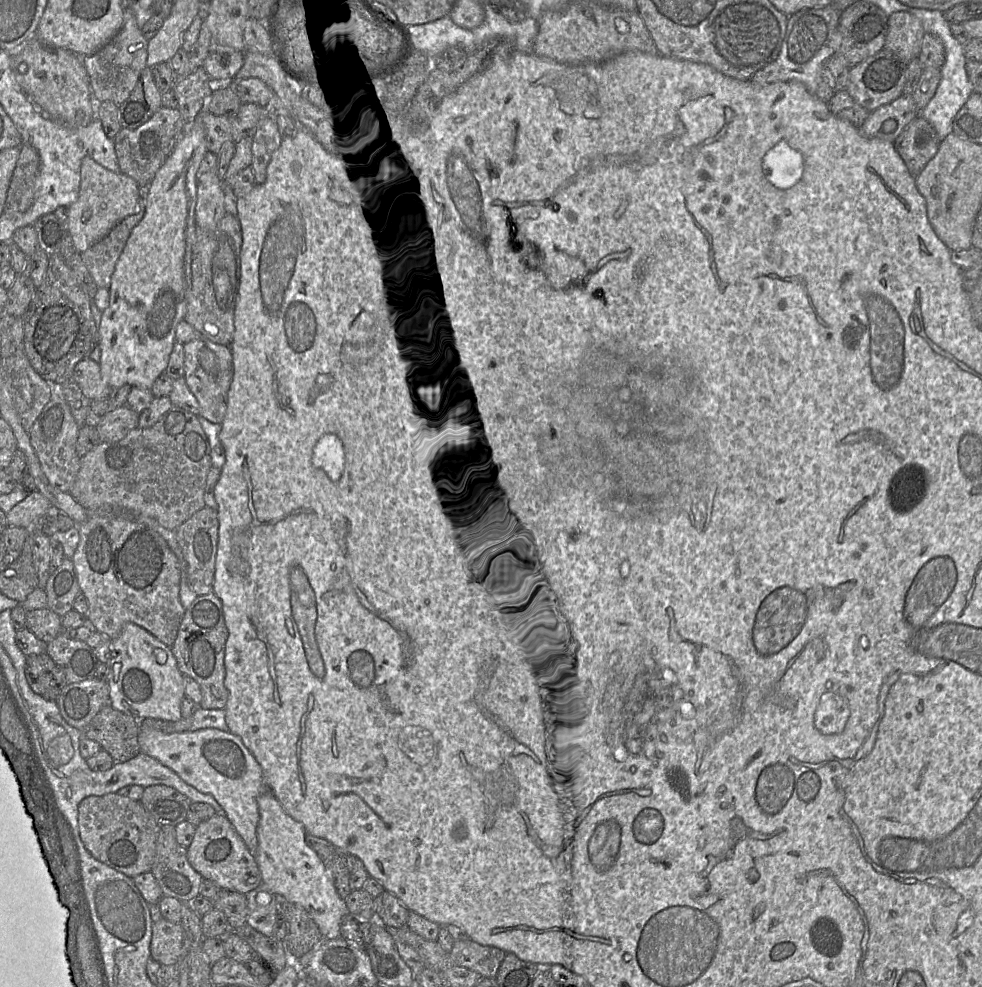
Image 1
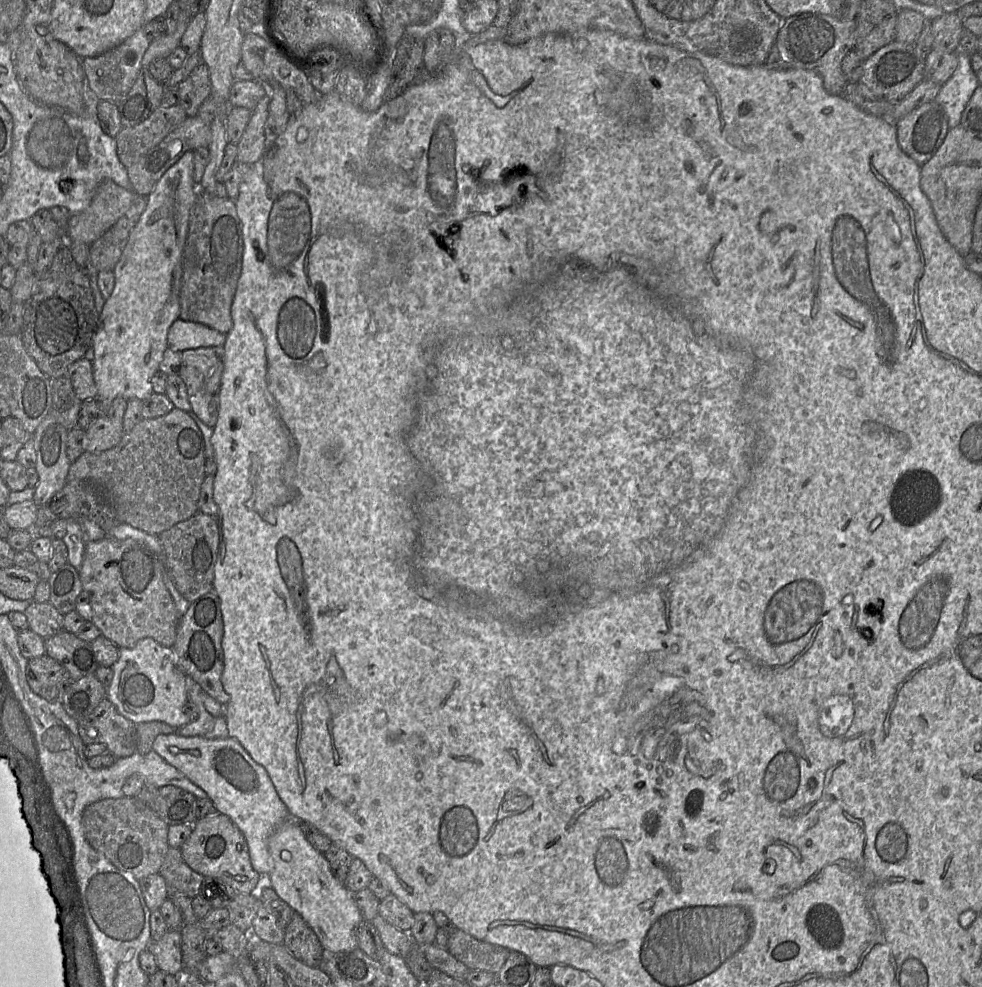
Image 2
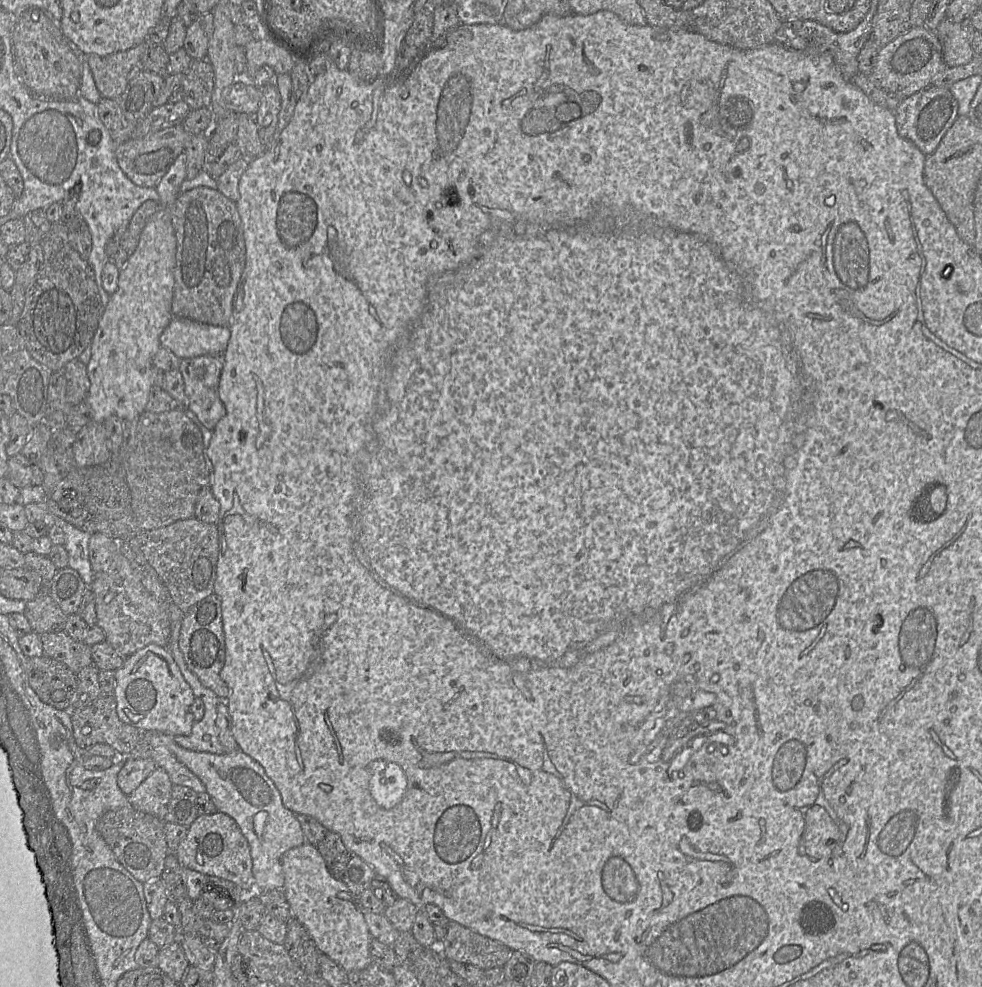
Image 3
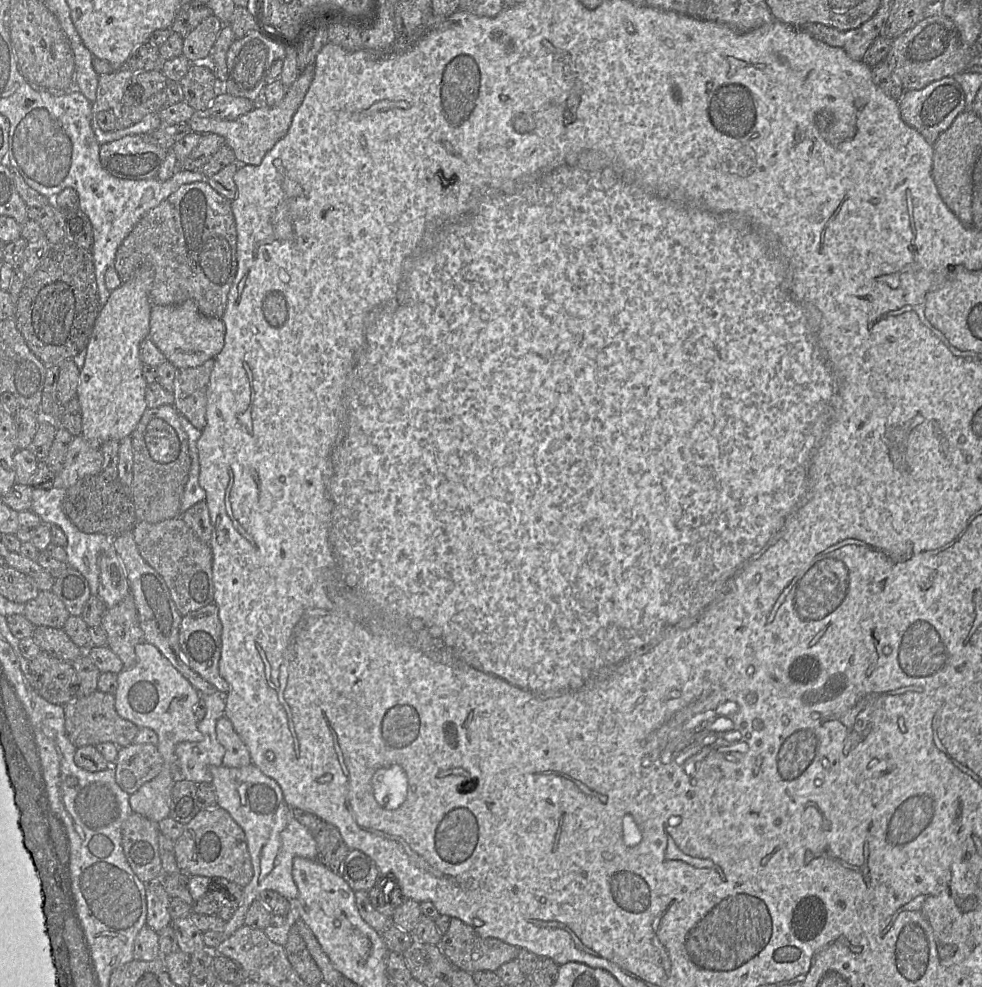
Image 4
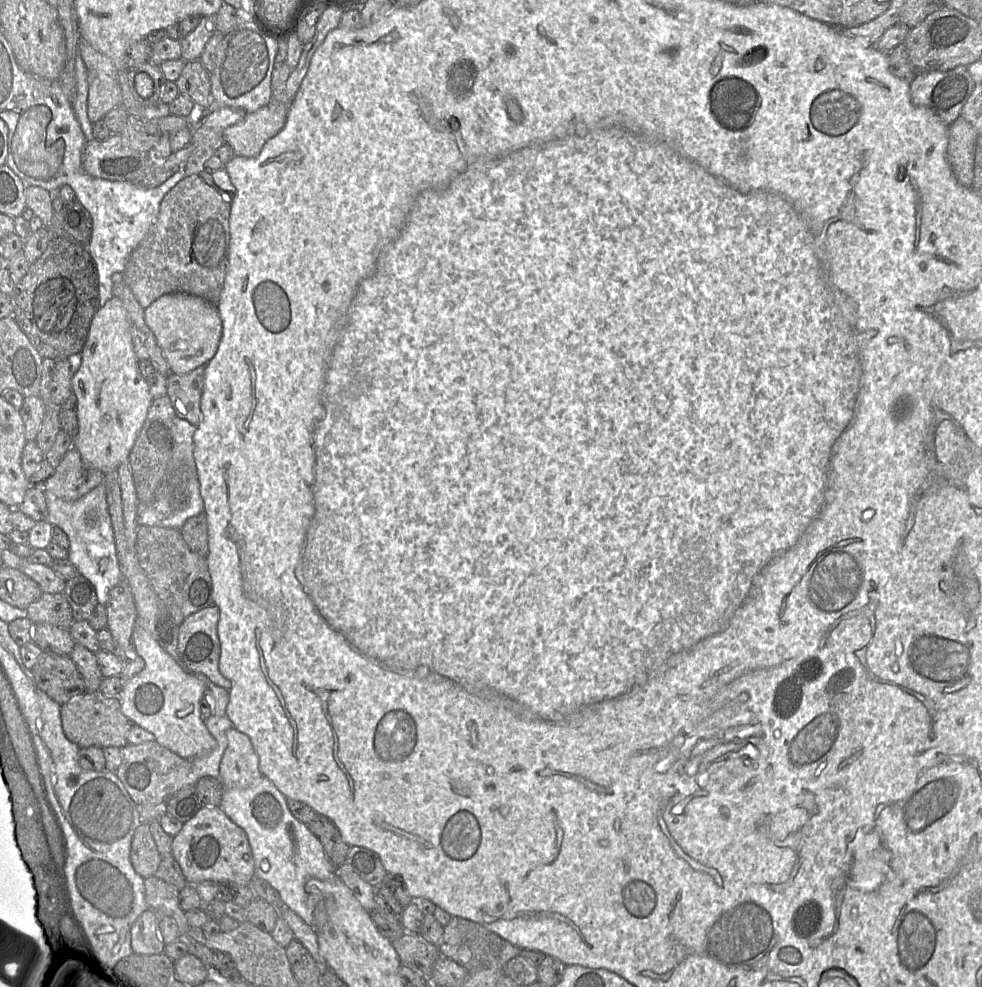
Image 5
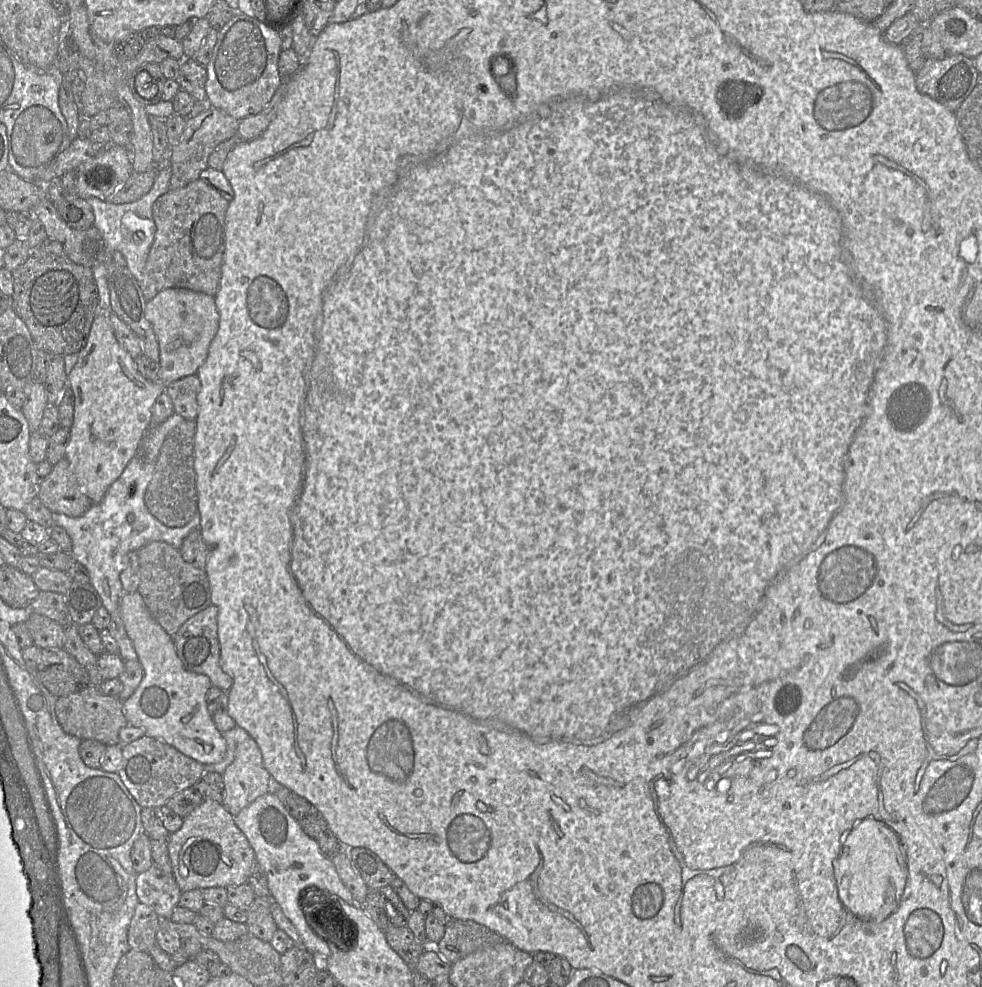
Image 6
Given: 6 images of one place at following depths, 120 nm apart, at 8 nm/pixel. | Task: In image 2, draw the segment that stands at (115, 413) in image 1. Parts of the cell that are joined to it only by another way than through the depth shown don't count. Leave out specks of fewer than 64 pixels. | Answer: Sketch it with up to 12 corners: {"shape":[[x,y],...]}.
{"shape":[[103,415],[85,431],[83,449],[91,453],[119,444],[123,423]]}

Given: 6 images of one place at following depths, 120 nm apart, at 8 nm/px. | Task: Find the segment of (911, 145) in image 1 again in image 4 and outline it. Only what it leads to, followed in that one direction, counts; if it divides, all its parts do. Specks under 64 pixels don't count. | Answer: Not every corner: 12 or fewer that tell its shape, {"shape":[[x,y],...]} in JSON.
{"shape":[[950,76],[905,92],[902,120],[930,145],[966,109]]}

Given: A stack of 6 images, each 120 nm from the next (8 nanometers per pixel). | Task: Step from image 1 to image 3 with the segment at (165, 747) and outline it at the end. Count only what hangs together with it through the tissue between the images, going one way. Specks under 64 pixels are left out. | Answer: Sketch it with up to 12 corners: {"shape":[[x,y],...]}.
{"shape":[[166,747],[250,847],[257,893],[283,889],[282,856],[306,839],[264,768],[240,749]]}

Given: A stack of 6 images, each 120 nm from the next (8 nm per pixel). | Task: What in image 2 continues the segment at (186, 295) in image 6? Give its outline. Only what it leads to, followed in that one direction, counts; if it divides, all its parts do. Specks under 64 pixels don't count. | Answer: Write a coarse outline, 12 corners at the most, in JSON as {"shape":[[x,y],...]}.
{"shape":[[178,318],[168,348],[183,352],[223,346],[226,334]]}

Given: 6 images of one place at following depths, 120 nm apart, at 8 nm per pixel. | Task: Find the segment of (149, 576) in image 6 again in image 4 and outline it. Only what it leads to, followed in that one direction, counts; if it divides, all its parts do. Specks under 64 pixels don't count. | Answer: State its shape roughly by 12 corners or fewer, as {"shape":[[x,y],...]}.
{"shape":[[181,517],[138,521],[182,616],[214,603],[213,554]]}

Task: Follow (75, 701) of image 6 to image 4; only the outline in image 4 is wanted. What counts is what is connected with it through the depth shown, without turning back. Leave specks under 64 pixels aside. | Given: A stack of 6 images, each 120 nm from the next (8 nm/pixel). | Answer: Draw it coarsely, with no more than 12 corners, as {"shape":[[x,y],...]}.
{"shape":[[99,690],[64,705],[77,748],[134,743],[139,727],[122,718],[115,695]]}

